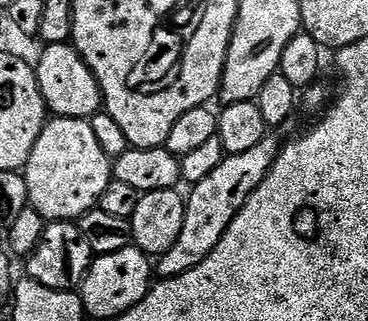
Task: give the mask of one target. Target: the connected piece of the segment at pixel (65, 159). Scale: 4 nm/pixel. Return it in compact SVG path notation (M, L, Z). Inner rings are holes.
M59 116L45 125L31 158L25 163L23 175L29 191L29 202L46 221L72 220L98 207L111 179L111 157L99 146L89 120Z

